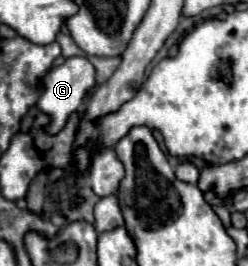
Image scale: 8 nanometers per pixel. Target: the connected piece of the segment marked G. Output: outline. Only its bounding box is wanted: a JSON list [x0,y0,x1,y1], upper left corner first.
[37,56,95,134]

